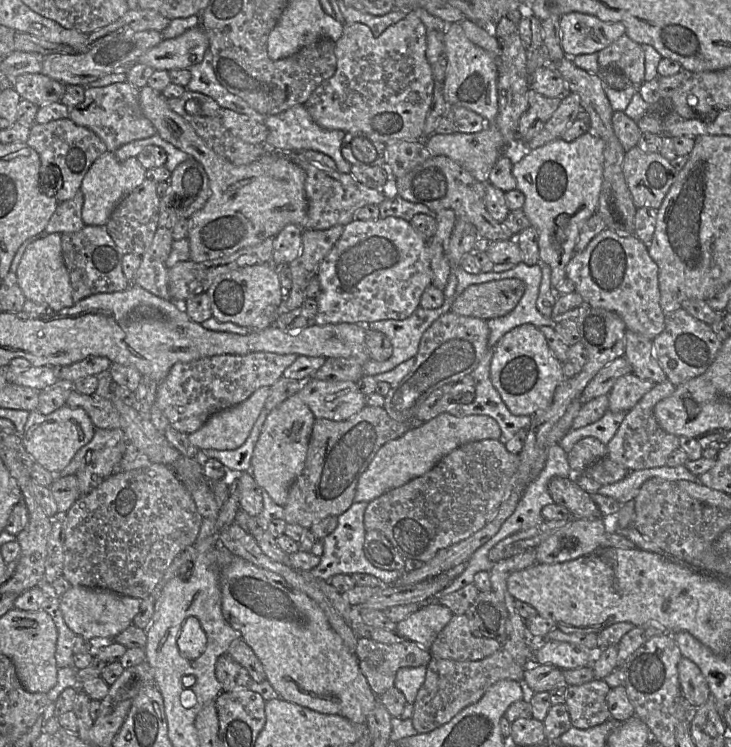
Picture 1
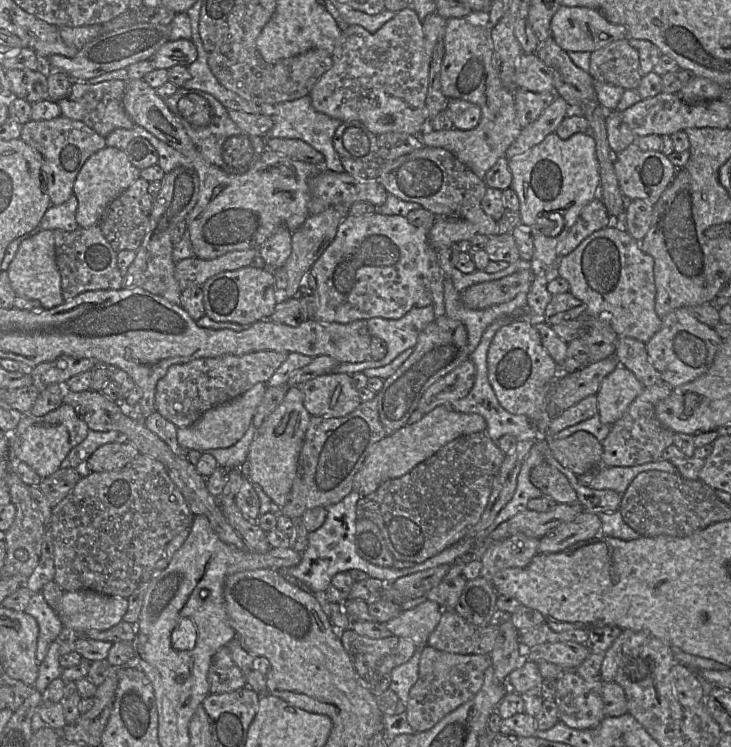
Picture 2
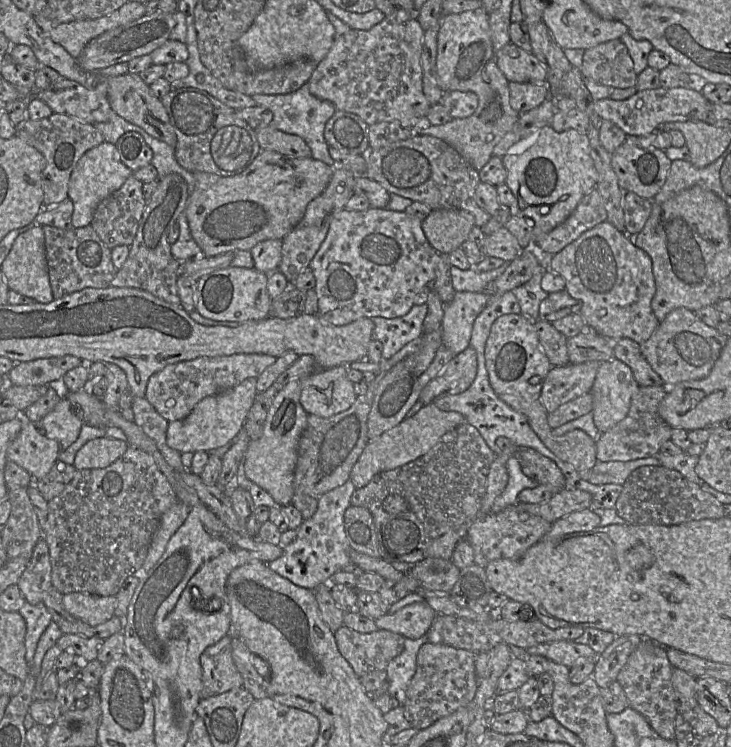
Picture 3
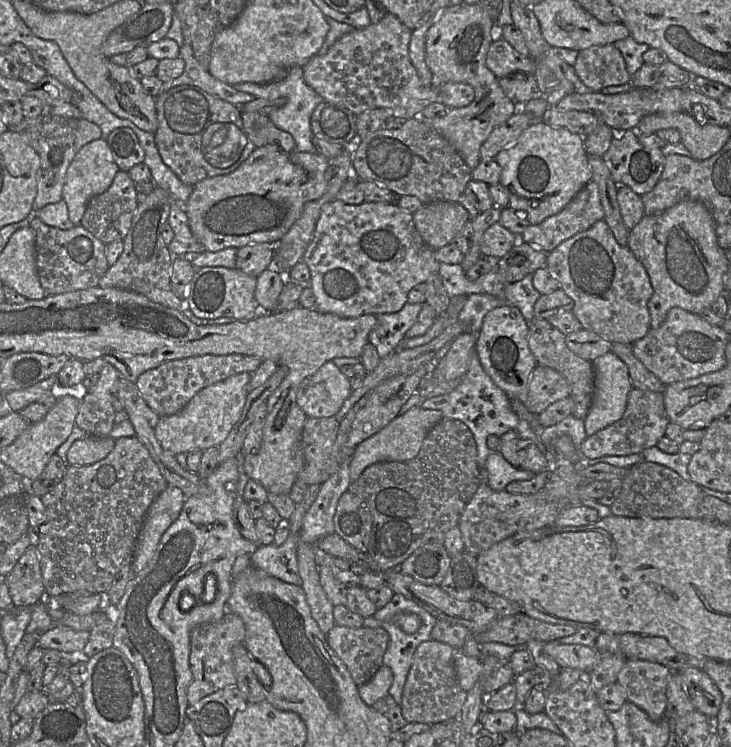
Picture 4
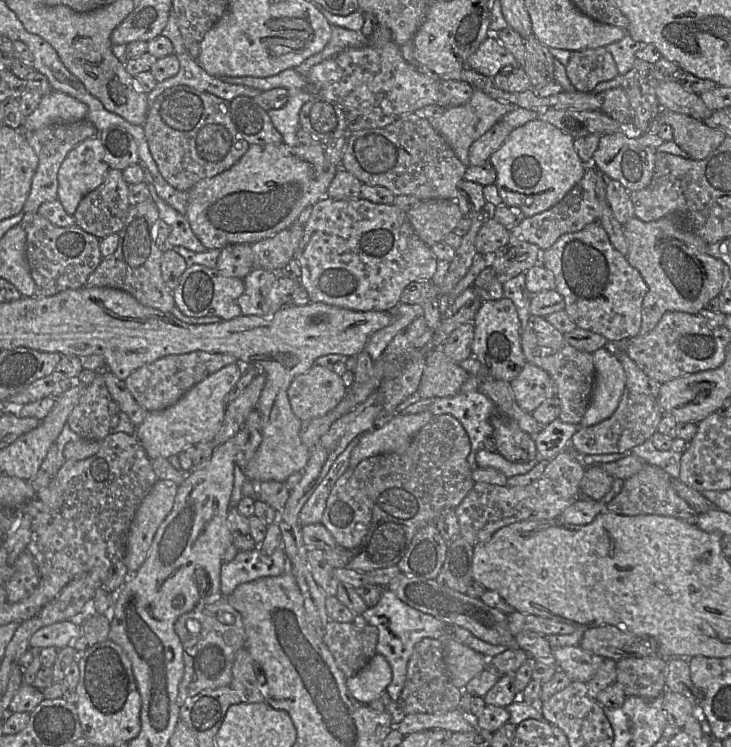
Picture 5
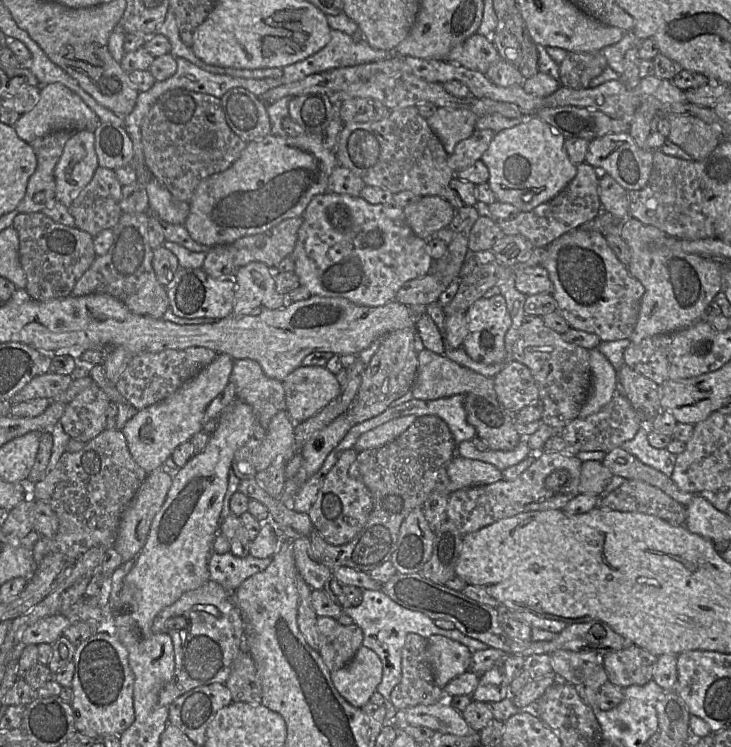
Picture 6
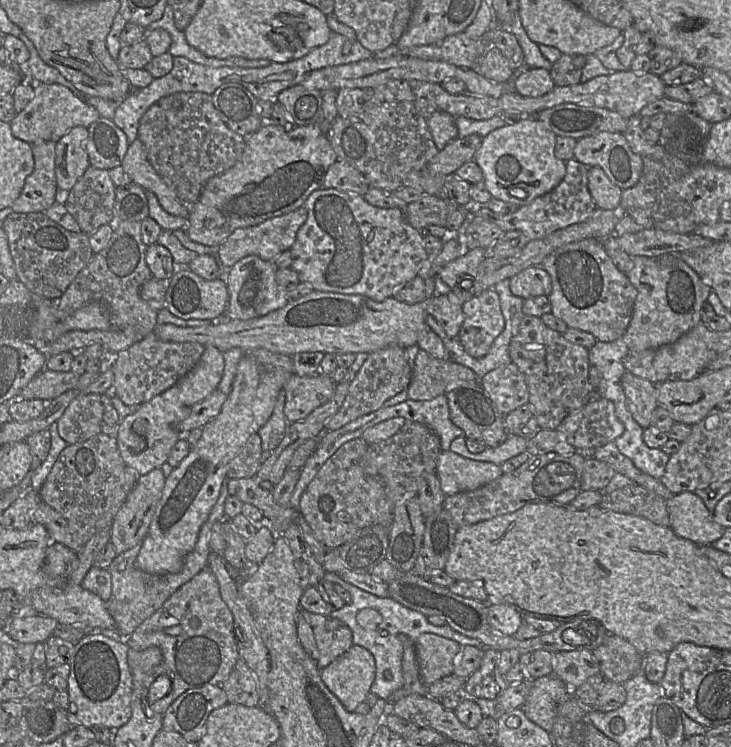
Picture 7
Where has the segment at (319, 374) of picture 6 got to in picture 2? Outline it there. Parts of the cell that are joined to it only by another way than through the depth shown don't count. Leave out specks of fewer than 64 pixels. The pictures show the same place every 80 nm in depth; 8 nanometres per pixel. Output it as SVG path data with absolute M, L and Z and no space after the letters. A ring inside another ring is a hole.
M334 372L318 376L297 385L303 392L303 404L311 416L340 418L353 412L362 402L351 376L345 372Z

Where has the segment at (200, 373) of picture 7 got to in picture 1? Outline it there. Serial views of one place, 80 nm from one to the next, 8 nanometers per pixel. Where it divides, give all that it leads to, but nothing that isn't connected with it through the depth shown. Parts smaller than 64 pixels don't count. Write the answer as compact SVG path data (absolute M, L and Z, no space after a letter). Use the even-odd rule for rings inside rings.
M260 387L244 402L213 414L188 439L199 450L235 450L245 443L264 409L270 387Z

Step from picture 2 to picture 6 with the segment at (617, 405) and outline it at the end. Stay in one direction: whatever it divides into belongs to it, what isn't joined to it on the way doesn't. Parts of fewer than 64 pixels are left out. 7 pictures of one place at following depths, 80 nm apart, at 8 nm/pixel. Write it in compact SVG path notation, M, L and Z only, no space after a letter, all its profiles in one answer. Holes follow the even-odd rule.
M590 350L591 390L580 413L585 418L599 412L619 390L618 372L598 350Z

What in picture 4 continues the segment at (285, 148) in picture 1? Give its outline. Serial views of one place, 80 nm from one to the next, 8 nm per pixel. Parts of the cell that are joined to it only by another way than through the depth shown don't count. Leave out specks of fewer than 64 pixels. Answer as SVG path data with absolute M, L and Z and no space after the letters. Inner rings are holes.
M291 67L281 79L269 83L241 82L232 86L239 91L252 94L257 98L275 100L279 97L286 97L287 103L271 112L268 116L269 119L277 128L293 136L296 151L318 153L312 143L314 134L311 129L310 119L314 109L323 101L323 98L304 80L303 67Z

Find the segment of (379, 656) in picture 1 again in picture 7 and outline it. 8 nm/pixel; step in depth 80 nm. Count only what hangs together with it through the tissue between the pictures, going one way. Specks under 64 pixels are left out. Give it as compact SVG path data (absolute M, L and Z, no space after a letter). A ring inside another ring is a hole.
M304 611L304 618L312 627L319 658L316 660L320 669L328 666L344 654L352 645L352 631L345 625L336 630L327 630L328 616Z

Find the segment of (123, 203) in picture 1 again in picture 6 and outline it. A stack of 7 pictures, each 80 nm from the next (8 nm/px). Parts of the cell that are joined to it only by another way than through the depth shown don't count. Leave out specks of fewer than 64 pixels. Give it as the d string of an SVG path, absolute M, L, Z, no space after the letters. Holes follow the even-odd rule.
M99 166L89 184L81 190L68 207L75 219L75 227L89 233L92 237L105 229L114 229L123 215L120 206L122 187L115 170Z

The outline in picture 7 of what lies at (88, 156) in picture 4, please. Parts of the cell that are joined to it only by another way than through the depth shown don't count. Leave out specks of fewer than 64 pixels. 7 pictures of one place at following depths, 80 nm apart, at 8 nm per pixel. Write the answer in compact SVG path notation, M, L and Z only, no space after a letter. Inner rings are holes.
M76 126L56 142L55 176L58 190L66 194L90 167L85 146L88 129Z

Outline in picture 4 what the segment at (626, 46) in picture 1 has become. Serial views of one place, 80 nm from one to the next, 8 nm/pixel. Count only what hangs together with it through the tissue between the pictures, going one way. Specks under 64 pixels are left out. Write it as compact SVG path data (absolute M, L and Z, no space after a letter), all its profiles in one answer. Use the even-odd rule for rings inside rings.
M613 44L578 51L573 68L583 84L593 91L632 83L623 55Z

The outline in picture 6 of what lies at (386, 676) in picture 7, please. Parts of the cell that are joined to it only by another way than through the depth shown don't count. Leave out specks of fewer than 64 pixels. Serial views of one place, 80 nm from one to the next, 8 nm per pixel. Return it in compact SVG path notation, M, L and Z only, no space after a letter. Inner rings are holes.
M363 589L362 602L358 606L343 609L343 614L351 617L354 623L362 629L363 646L377 653L382 662L383 675L376 692L380 693L386 700L387 722L392 722L398 711L393 704L390 703L390 696L393 689L402 679L402 649L408 634L417 634L426 639L432 635L441 635L463 644L472 652L489 648L485 643L465 636L457 629L447 630L439 628L427 615L399 605L382 590L373 591Z

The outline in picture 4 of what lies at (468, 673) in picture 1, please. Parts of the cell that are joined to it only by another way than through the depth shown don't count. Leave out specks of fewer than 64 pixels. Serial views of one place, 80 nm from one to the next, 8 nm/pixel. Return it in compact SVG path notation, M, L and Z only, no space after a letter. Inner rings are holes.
M435 640L422 642L417 647L400 704L407 722L436 725L460 717L467 692L460 687L455 672L454 657L457 650Z

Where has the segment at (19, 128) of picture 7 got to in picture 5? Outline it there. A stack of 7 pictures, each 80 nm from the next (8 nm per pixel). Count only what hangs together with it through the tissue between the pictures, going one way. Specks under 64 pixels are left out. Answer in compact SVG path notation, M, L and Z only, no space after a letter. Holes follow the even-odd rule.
M52 90L41 97L37 109L23 119L23 131L36 131L55 123L87 120L88 107L79 100Z

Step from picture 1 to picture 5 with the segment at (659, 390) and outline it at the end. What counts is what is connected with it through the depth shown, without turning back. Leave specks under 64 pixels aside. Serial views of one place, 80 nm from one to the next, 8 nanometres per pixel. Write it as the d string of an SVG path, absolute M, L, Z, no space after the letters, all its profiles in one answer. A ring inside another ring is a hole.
M626 390L620 398L617 409L609 418L589 427L579 426L571 438L571 448L576 455L631 453L635 446L651 439L657 432L663 415L657 398Z

